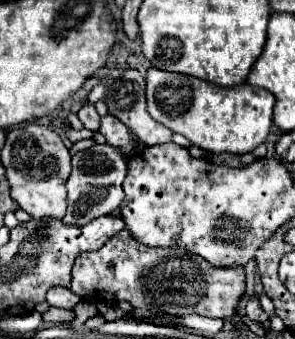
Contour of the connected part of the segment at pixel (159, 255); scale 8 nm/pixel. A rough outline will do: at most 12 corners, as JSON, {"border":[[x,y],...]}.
{"border":[[129,230],[77,256],[71,290],[231,318],[245,270]]}

